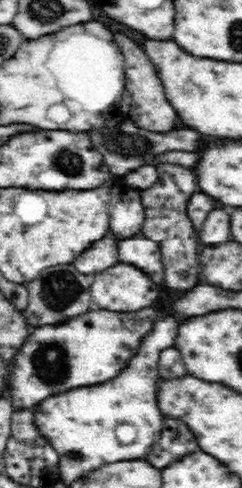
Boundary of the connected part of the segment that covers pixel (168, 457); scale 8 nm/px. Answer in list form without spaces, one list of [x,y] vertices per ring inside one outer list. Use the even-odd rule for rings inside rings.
[[[165,415],[162,436],[154,447],[158,449],[152,449],[152,453],[148,453],[148,461],[158,469],[164,469],[174,461],[182,459],[184,455],[190,455],[200,449],[196,435],[187,422],[182,417],[170,415]]]

